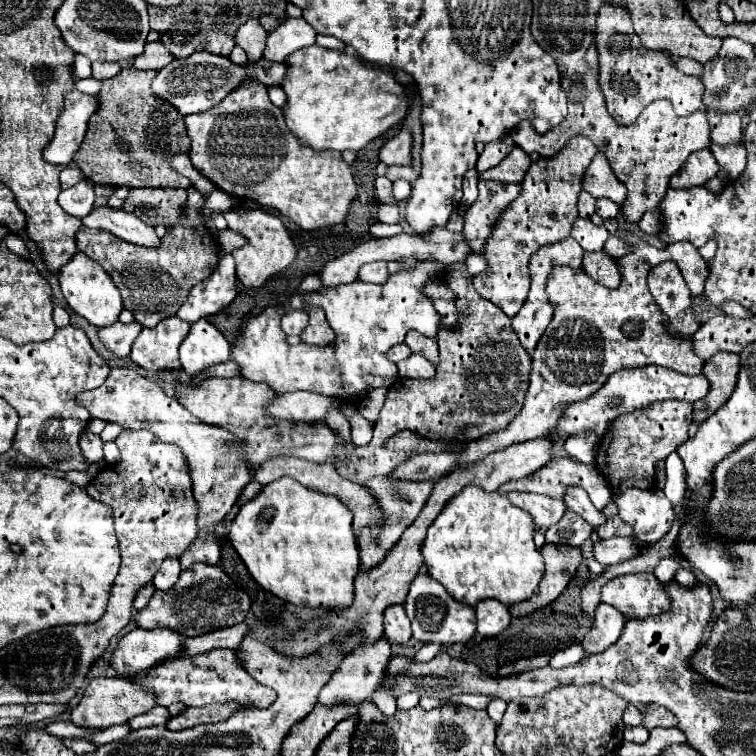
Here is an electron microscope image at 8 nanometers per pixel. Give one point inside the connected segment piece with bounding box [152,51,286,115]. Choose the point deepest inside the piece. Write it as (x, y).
(192, 85)

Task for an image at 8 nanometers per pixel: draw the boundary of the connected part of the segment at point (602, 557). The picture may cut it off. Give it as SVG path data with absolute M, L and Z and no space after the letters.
M610 537L604 541L596 541L592 551L594 551L594 559L600 561L602 565L622 563L638 555L638 547L632 543L632 539L626 537Z

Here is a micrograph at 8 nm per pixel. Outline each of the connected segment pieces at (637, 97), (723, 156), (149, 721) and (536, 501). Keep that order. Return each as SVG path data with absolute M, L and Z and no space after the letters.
M602 5L596 23L596 45L600 55L600 87L606 97L608 113L618 125L632 125L642 109L656 99L668 99L678 115L690 115L702 109L702 81L684 75L662 51L650 51L642 45L630 25L630 13L622 5Z
M710 143L710 151L714 153L718 165L728 173L730 181L736 179L744 171L744 167L746 167L744 145L724 145L724 147L720 147L720 145Z
M154 707L148 713L130 719L128 725L130 725L130 729L142 729L142 727L152 727L152 725L162 725L168 719L170 719L170 715L168 715L166 707Z
M512 491L508 493L508 499L524 509L526 513L530 513L534 517L536 529L540 527L550 527L554 523L558 523L562 519L562 515L566 513L566 505L560 499L552 499L552 497L544 497L544 495L536 495L536 493L520 493L520 491Z

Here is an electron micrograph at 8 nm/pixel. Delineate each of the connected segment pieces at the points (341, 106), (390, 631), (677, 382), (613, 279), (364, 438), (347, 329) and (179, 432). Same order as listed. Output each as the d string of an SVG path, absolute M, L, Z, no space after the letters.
M318 45L294 51L288 59L288 77L284 81L284 93L288 95L288 105L284 107L284 117L288 129L312 149L334 149L334 151L358 151L372 139L380 137L388 129L396 127L408 111L408 99L404 87L396 81L394 73L364 65L358 57L344 51L330 51Z
M392 605L384 611L384 637L390 643L404 645L412 637L410 631L410 619L406 617L406 611L402 605Z
M648 365L646 369L622 369L622 373L614 373L594 397L586 401L576 401L574 405L566 405L566 413L562 413L562 421L558 421L558 429L554 429L554 437L544 437L554 441L582 433L582 431L594 431L598 437L606 433L606 429L612 425L612 421L618 419L618 415L626 415L638 409L646 409L650 403L676 399L676 401L698 401L706 397L708 393L708 379L704 375L682 375L668 369L658 369L656 365Z
M604 251L598 253L586 253L584 255L584 269L586 273L596 279L598 283L606 285L606 287L618 287L620 283L620 273L616 271L616 261L614 257L606 255Z
M360 413L354 415L350 419L350 427L352 427L352 441L360 443L360 445L368 445L368 441L372 439L372 423L368 423Z
M420 261L414 267L392 273L384 285L354 281L350 285L304 293L304 309L311 305L322 307L330 327L336 331L336 343L326 347L290 345L280 325L284 310L268 307L248 321L233 343L231 358L238 363L242 377L268 383L276 393L306 389L352 401L376 387L390 387L390 381L398 377L398 369L386 359L386 351L396 343L404 343L406 333L414 327L426 337L436 337L440 329L438 311L422 289L428 281L442 275L444 267L438 261Z
M114 367L104 385L82 391L78 401L90 411L90 417L100 417L110 423L118 423L124 429L148 429L160 441L174 443L182 449L186 465L192 477L192 489L198 505L198 529L210 533L228 515L238 501L238 493L250 481L250 467L244 461L244 447L230 433L202 423L190 411L186 411L174 397L164 395L158 383L138 375L126 367Z

